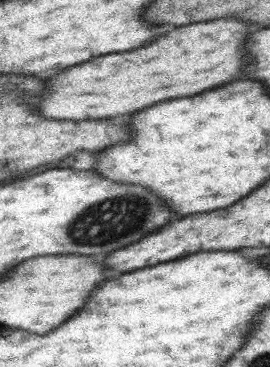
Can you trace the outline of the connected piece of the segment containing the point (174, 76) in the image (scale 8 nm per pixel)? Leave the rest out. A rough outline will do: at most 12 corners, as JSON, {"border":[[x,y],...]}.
{"border":[[250,23],[180,27],[50,81],[42,115],[144,111],[232,83]]}

